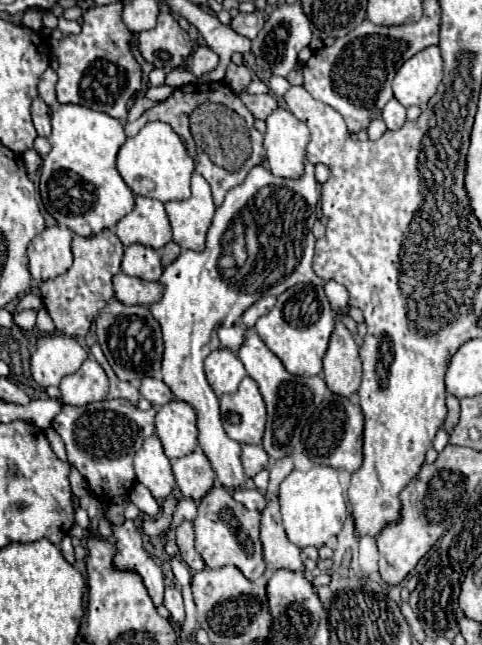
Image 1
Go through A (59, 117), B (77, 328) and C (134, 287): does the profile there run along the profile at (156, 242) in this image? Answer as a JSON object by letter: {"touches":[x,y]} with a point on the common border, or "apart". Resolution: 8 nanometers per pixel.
{"A":{"touches":[127,213]},"B":{"touches":[118,238]},"C":"apart"}

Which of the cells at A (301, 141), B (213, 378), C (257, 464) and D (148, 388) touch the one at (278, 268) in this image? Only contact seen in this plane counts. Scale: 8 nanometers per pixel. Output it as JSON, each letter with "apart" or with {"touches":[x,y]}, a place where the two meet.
{"A":{"touches":[302,174]},"B":{"touches":[205,373]},"C":{"touches":[242,464]},"D":{"touches":[168,387]}}

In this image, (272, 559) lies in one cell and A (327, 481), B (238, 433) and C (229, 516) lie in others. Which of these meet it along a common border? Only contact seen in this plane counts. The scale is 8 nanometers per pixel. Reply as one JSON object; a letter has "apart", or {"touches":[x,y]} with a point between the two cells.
{"A":{"touches":[283,526]},"B":"apart","C":{"touches":[260,539]}}

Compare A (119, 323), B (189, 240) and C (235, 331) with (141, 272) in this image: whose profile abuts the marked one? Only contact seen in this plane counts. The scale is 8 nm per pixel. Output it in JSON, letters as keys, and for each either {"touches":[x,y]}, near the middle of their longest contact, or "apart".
{"A":"apart","B":"apart","C":"apart"}

